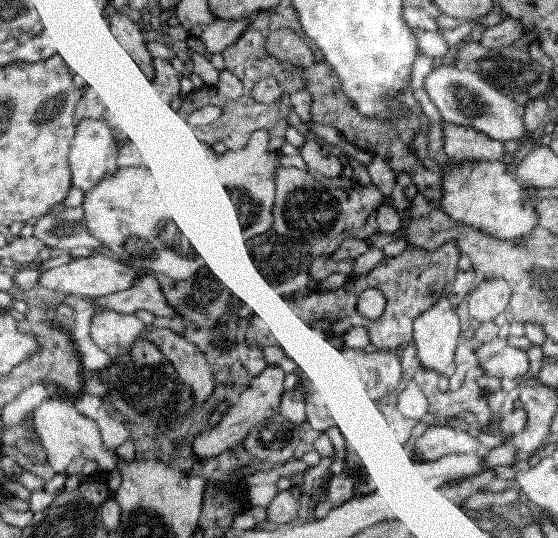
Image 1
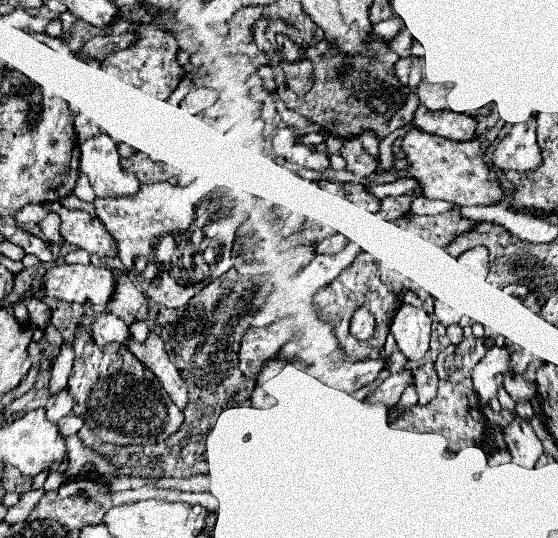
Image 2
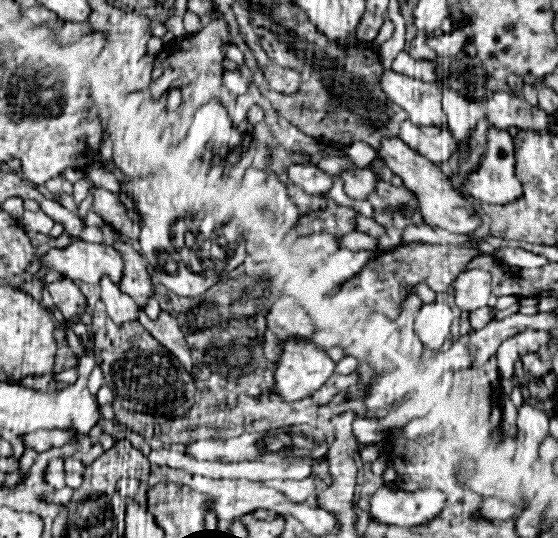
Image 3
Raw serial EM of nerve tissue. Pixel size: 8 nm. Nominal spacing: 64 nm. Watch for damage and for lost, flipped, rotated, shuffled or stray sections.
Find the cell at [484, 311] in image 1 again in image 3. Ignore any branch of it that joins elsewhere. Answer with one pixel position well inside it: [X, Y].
[472, 288]

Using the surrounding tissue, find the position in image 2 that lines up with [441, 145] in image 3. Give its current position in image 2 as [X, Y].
[456, 122]

